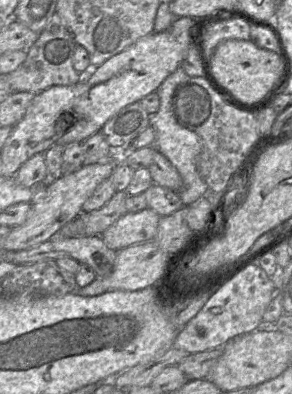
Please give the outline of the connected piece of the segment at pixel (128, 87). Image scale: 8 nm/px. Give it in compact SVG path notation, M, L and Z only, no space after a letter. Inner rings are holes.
M180 17L166 31L151 33L112 56L102 65L83 75L88 90L72 105L72 125L56 144L66 146L73 142L84 142L100 132L104 124L124 107L139 102L155 92L162 82L181 67L191 45L189 30L193 18Z

